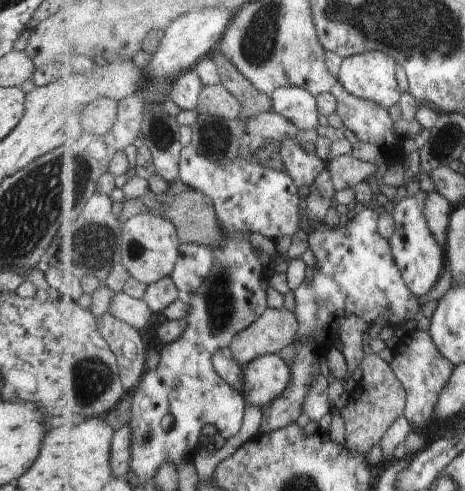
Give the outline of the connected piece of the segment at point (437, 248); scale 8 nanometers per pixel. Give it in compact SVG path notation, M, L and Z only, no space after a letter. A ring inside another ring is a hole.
M420 190L414 196L407 196L396 204L392 213L397 219L398 233L394 235L394 239L389 239L392 241L394 257L396 257L396 261L399 261L408 285L411 285L412 291L420 297L424 297L438 285L440 277L444 275L448 260L447 248L438 241L428 217L426 217L427 203L428 192Z

